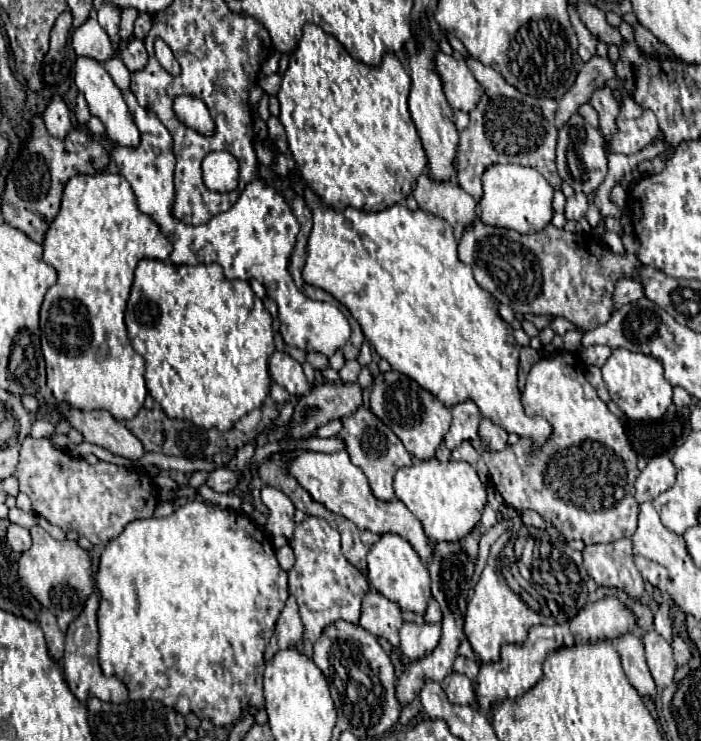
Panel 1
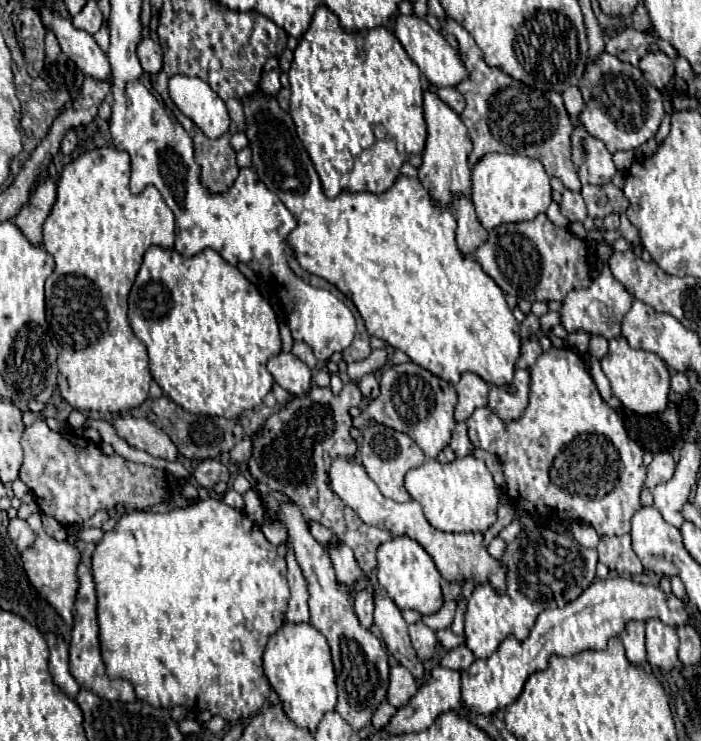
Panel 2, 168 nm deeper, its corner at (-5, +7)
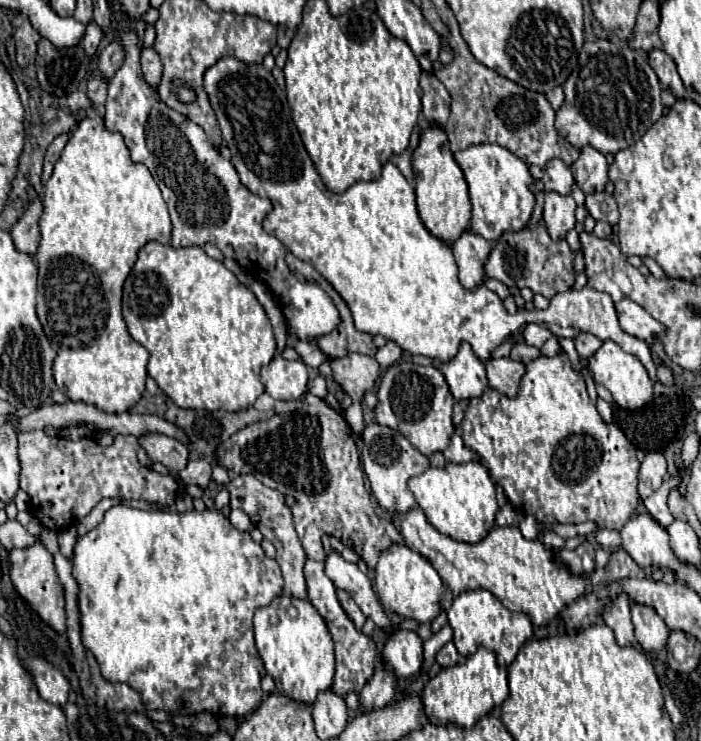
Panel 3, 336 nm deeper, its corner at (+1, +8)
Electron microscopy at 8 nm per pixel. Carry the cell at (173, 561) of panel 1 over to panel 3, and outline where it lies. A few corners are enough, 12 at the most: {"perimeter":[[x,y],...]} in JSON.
{"perimeter":[[222,511],[78,539],[82,643],[148,711],[244,717],[282,571]]}

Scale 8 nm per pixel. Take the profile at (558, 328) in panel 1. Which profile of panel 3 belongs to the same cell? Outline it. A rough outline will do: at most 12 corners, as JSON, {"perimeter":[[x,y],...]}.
{"perimeter":[[604,341],[590,357],[594,381],[622,409],[640,409],[654,383],[638,357]]}

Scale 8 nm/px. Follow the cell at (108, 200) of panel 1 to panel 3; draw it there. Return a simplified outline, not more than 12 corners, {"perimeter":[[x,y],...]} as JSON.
{"perimeter":[[82,119],[44,187],[38,319],[72,401],[122,413],[122,285],[170,241],[150,171]]}

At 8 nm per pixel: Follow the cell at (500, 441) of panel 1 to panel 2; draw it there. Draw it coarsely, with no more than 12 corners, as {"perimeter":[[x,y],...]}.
{"perimeter":[[516,368],[514,392],[490,386],[488,406],[516,420],[528,406],[530,372]]}

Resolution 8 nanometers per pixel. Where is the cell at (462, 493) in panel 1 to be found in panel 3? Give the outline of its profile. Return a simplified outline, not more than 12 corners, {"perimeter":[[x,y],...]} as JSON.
{"perimeter":[[478,463],[408,481],[426,519],[452,539],[486,537],[496,487]]}

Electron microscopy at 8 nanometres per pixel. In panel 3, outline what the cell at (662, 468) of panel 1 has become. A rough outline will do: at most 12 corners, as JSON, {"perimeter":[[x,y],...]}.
{"perimeter":[[648,453],[638,471],[640,497],[662,485],[666,459]]}

